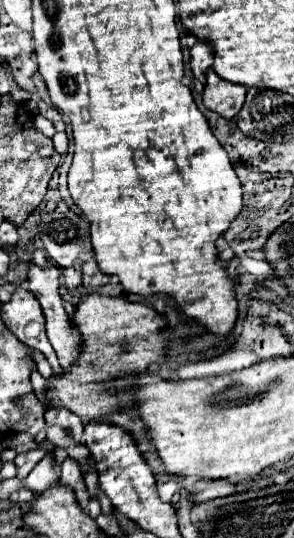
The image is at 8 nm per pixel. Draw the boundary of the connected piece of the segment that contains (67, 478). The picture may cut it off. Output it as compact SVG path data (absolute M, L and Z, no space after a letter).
M66 459L64 465L62 465L62 475L60 475L60 483L62 485L68 485L74 489L76 493L76 499L80 503L82 509L88 507L88 501L90 501L90 493L84 485L84 477L82 477L82 471L80 471L80 465L74 461L74 459Z

